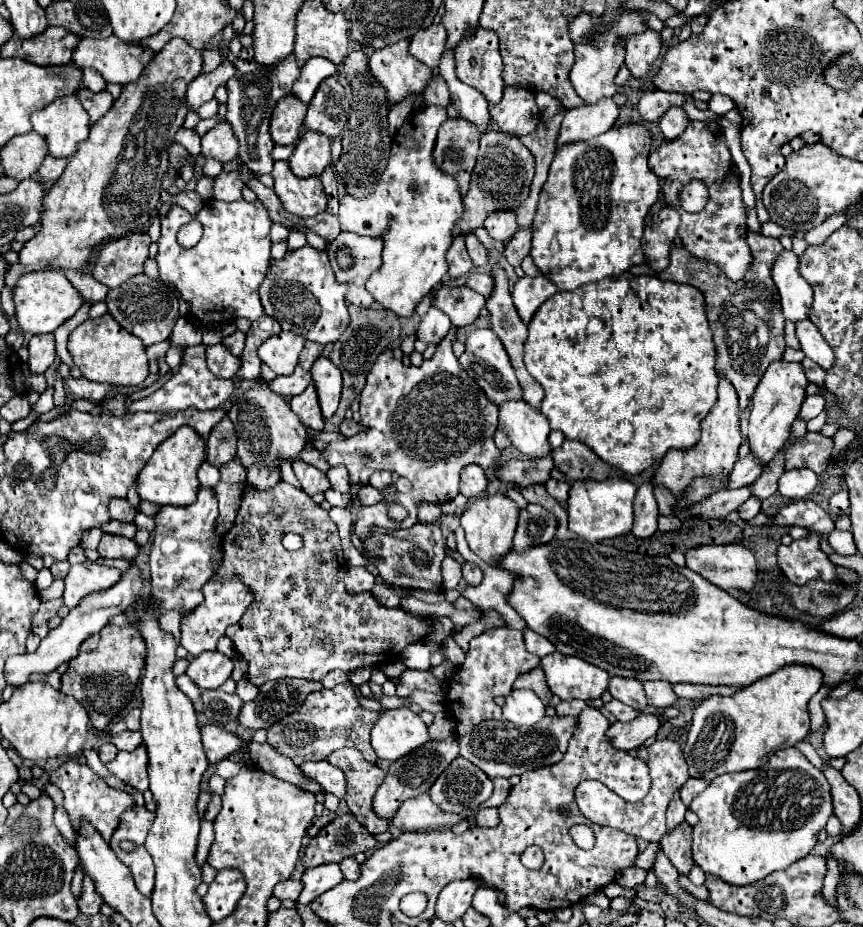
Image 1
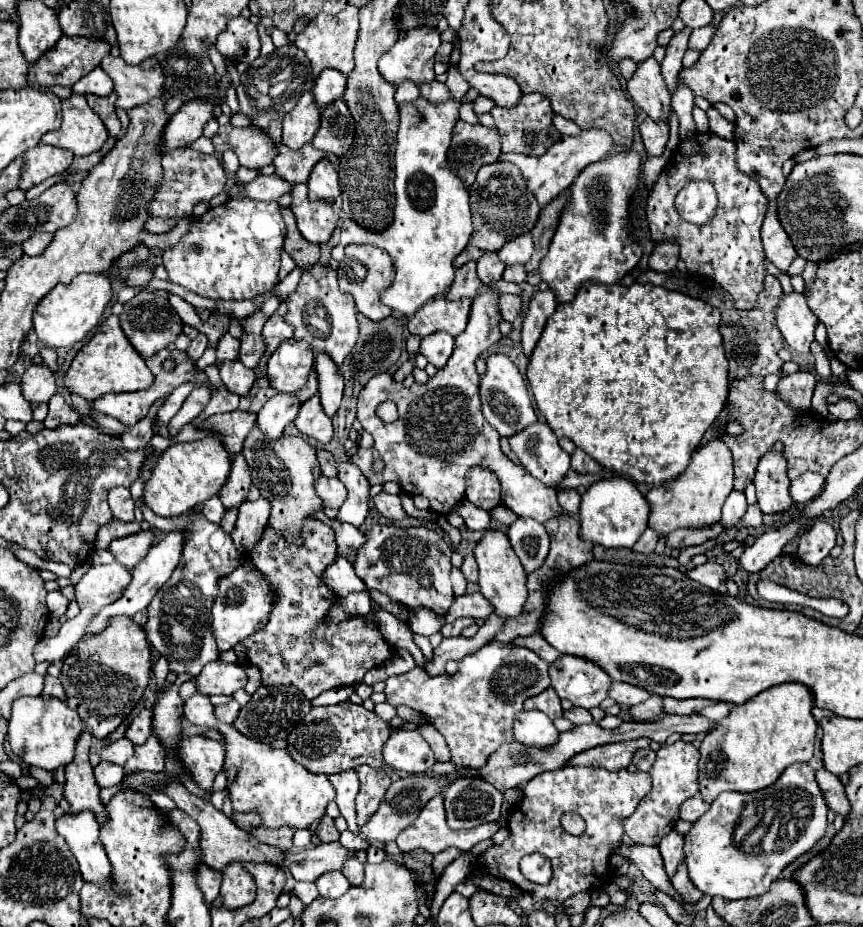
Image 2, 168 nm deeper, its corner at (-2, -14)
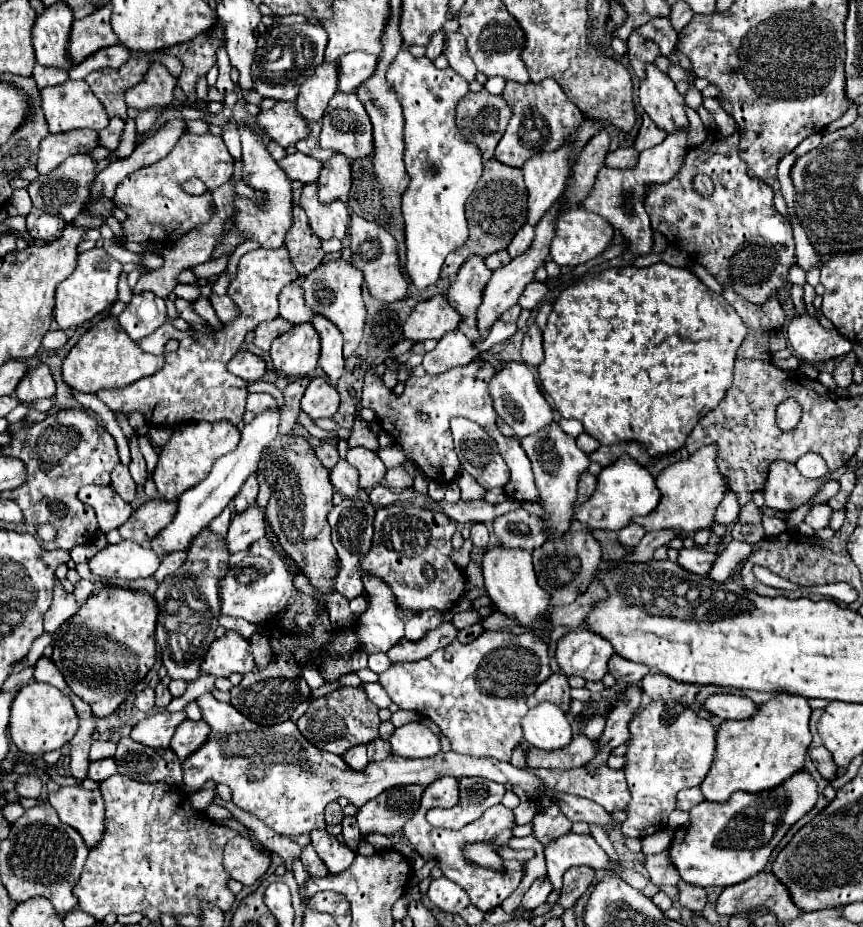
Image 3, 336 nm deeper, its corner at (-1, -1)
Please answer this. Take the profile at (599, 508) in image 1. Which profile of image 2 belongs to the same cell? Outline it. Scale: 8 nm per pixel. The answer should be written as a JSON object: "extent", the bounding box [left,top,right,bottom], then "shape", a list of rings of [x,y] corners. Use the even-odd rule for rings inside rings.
{"extent":[580,477,648,547],"shape":[[[624,477],[600,479],[592,483],[580,501],[580,539],[604,547],[634,547],[648,527],[648,503],[644,495]]]}

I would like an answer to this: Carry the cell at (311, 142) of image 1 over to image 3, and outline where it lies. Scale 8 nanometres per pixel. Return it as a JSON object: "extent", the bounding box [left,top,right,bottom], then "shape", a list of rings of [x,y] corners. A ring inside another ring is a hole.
{"extent":[317,154,351,204],"shape":[[[341,154],[331,156],[325,162],[325,168],[321,170],[317,184],[321,202],[325,204],[331,204],[335,200],[347,202],[351,190],[351,160]]]}

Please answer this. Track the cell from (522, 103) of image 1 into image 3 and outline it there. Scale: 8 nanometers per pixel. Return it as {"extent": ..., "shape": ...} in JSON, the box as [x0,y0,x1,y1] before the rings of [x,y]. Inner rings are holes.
{"extent":[495,78,581,168],"shape":[[[545,78],[541,82],[507,82],[503,94],[501,94],[511,110],[511,122],[495,150],[495,158],[507,166],[523,168],[523,164],[539,152],[553,152],[565,144],[565,138],[573,132],[573,126],[577,126],[577,118],[581,118],[579,108],[569,102],[569,98],[563,94],[561,86],[553,78]]]}

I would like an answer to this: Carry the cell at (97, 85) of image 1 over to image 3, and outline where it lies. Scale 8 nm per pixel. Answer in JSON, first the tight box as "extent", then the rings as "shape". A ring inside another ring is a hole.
{"extent":[69,44,129,80],"shape":[[[115,44],[115,46],[107,46],[101,48],[97,52],[93,52],[89,58],[85,58],[81,64],[77,64],[71,72],[69,78],[71,80],[83,80],[87,74],[95,72],[95,70],[103,70],[103,68],[117,68],[123,66],[129,60],[129,48],[123,44]]]}

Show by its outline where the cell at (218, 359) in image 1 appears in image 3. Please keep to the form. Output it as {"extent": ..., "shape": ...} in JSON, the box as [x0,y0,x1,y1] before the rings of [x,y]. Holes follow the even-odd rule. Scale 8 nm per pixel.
{"extent":[227,350,267,382],"shape":[[[245,350],[237,352],[229,360],[229,364],[227,364],[227,370],[233,372],[235,376],[243,378],[245,382],[257,382],[257,380],[261,380],[261,376],[265,374],[265,368],[267,366],[265,366],[265,360],[261,356],[253,354],[253,352],[245,352]]]}

